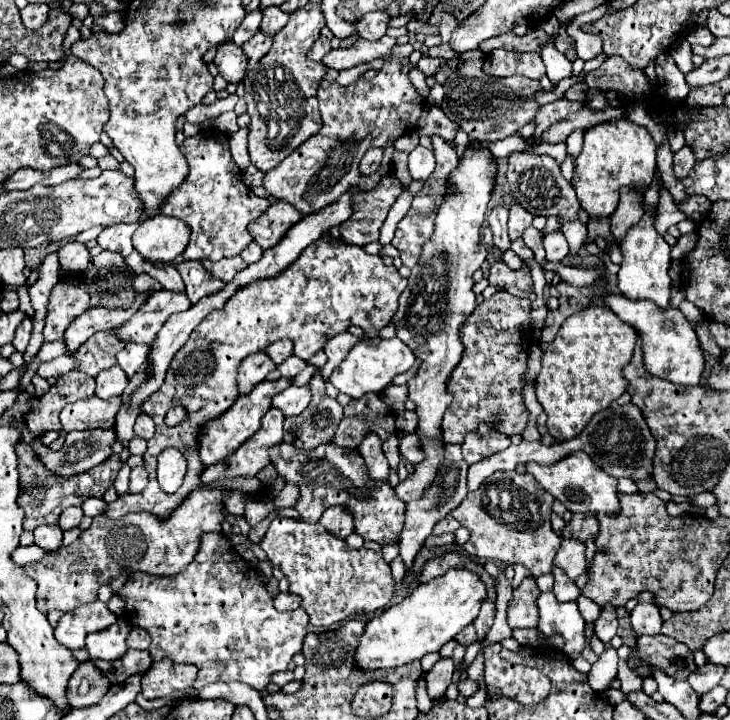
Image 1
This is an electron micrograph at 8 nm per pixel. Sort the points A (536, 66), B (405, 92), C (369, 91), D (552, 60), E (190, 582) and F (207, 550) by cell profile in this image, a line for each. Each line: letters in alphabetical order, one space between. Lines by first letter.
A
B C
D
E F

